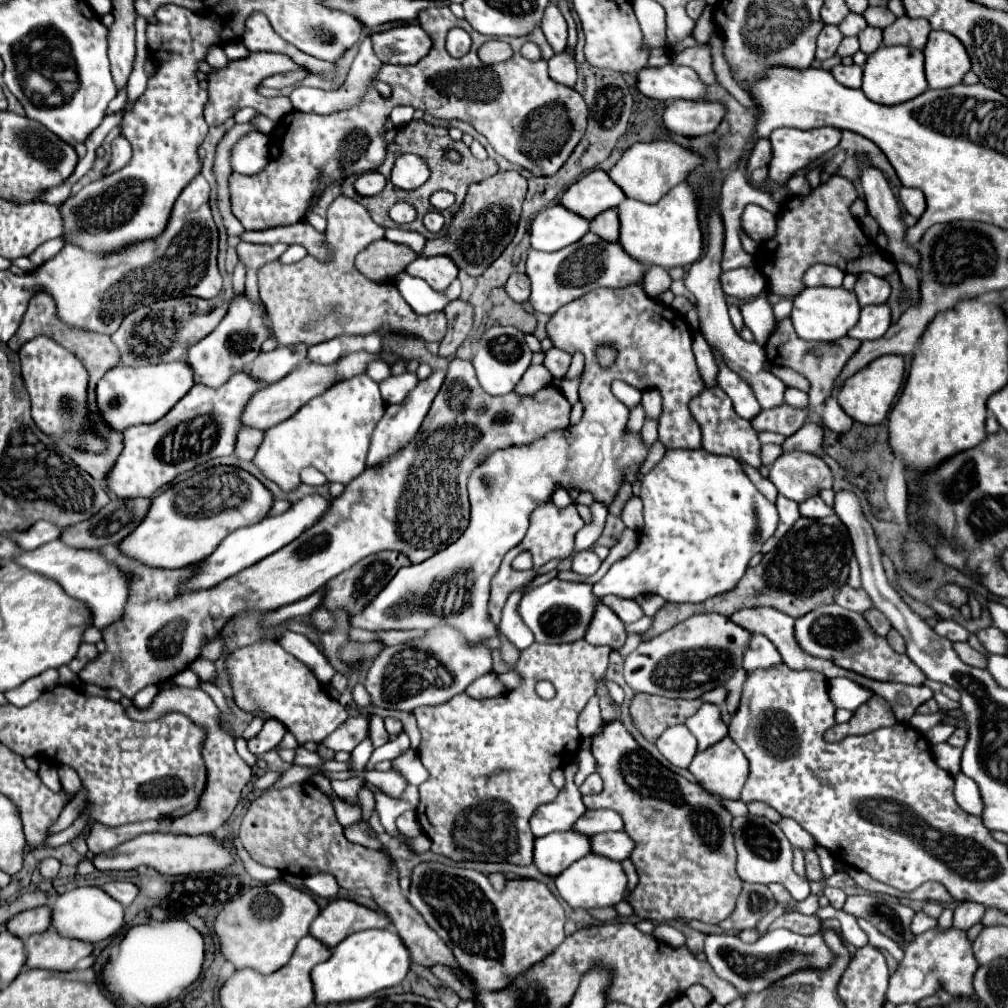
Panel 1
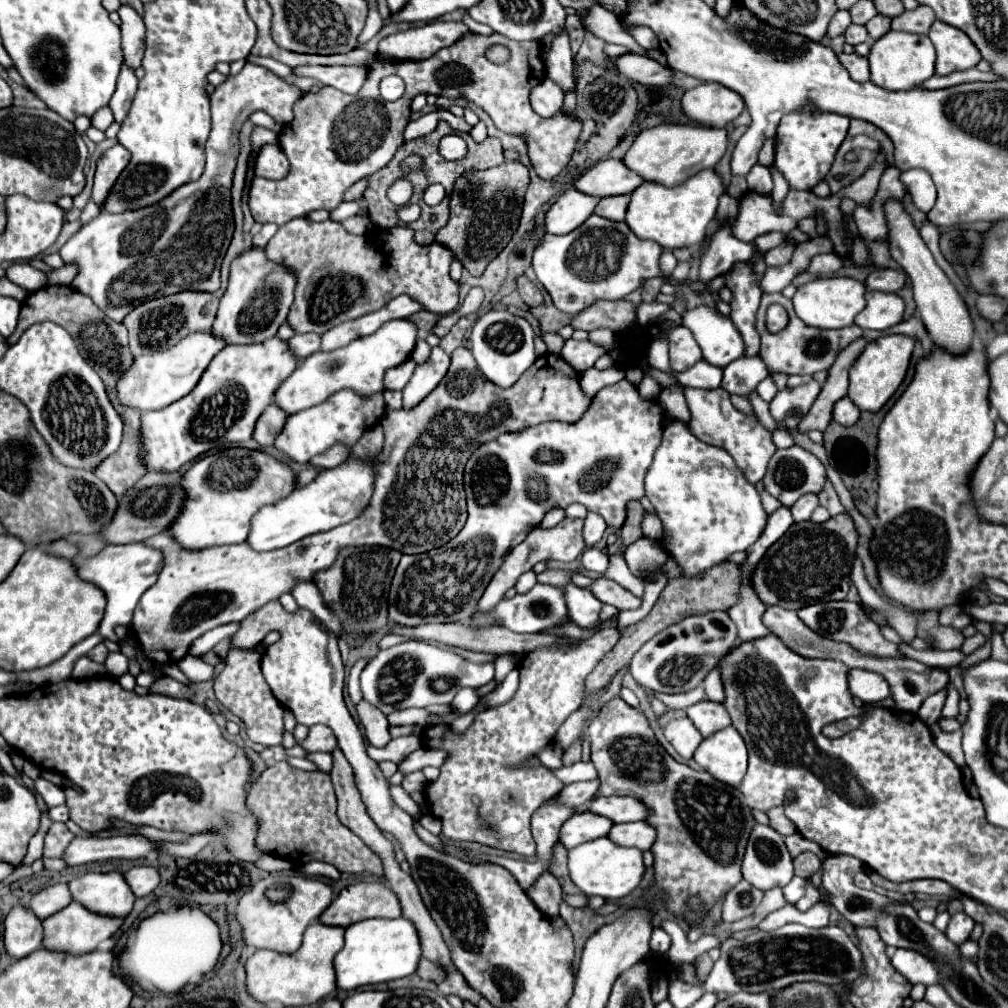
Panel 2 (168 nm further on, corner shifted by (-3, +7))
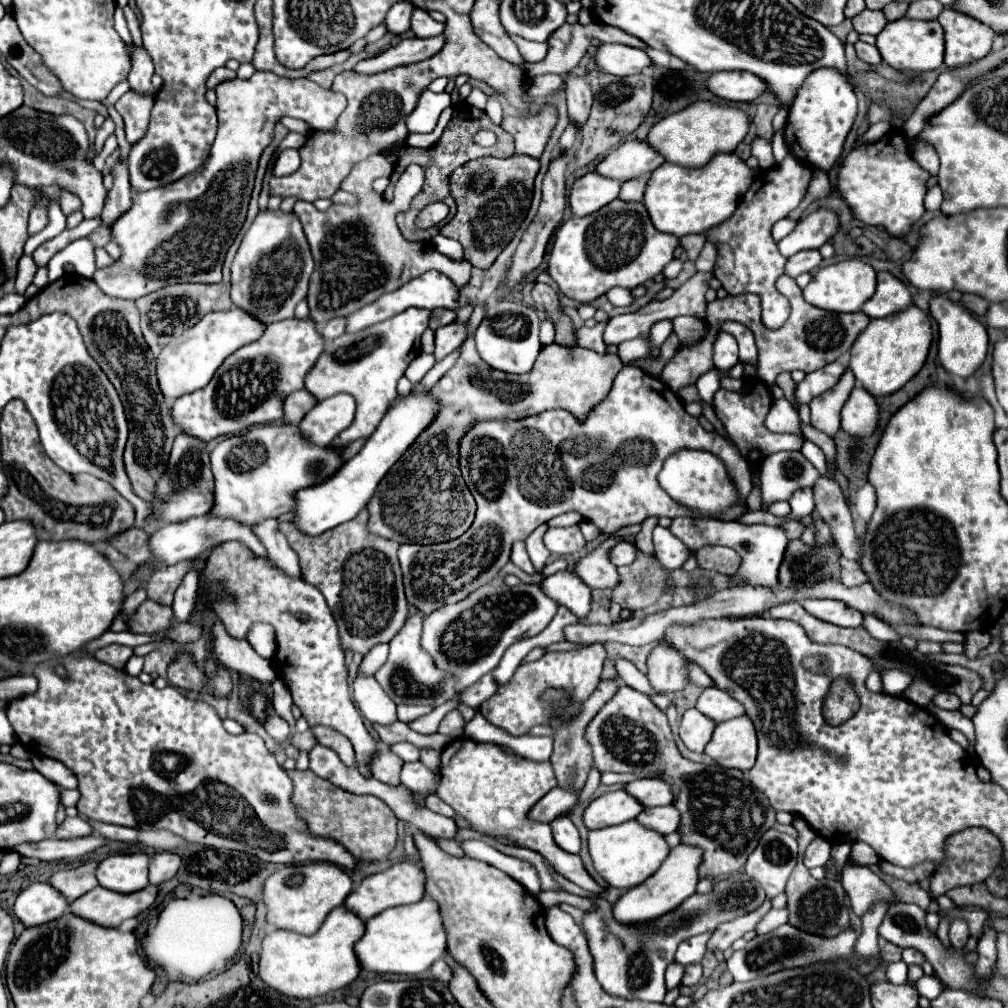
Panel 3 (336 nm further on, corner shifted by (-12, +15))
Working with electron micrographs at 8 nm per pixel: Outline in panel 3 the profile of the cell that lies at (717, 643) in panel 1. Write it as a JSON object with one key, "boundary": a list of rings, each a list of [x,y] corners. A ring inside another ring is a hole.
{"boundary":[[[660,642],[648,654],[648,680],[656,692],[680,692],[690,684],[688,658],[672,644]]]}

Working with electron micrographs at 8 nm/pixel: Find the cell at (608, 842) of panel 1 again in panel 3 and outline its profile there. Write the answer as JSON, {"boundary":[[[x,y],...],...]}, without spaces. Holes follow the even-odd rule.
{"boundary":[[[668,804],[668,806],[660,806],[660,808],[646,808],[640,812],[640,816],[636,816],[636,820],[644,828],[666,836],[666,834],[672,834],[678,830],[680,814],[676,812],[676,808],[672,804]]]}

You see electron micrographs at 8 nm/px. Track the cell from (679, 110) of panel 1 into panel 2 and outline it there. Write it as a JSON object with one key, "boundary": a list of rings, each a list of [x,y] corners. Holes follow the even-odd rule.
{"boundary":[[[705,82],[683,94],[683,112],[697,124],[723,128],[745,108],[743,98],[717,82]]]}

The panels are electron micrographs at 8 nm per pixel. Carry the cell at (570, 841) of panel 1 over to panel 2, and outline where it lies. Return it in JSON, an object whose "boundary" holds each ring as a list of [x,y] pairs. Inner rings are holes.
{"boundary":[[[581,812],[563,824],[561,842],[567,848],[573,848],[577,844],[607,836],[611,826],[613,826],[613,820],[607,820],[603,816],[595,816],[593,812]]]}

